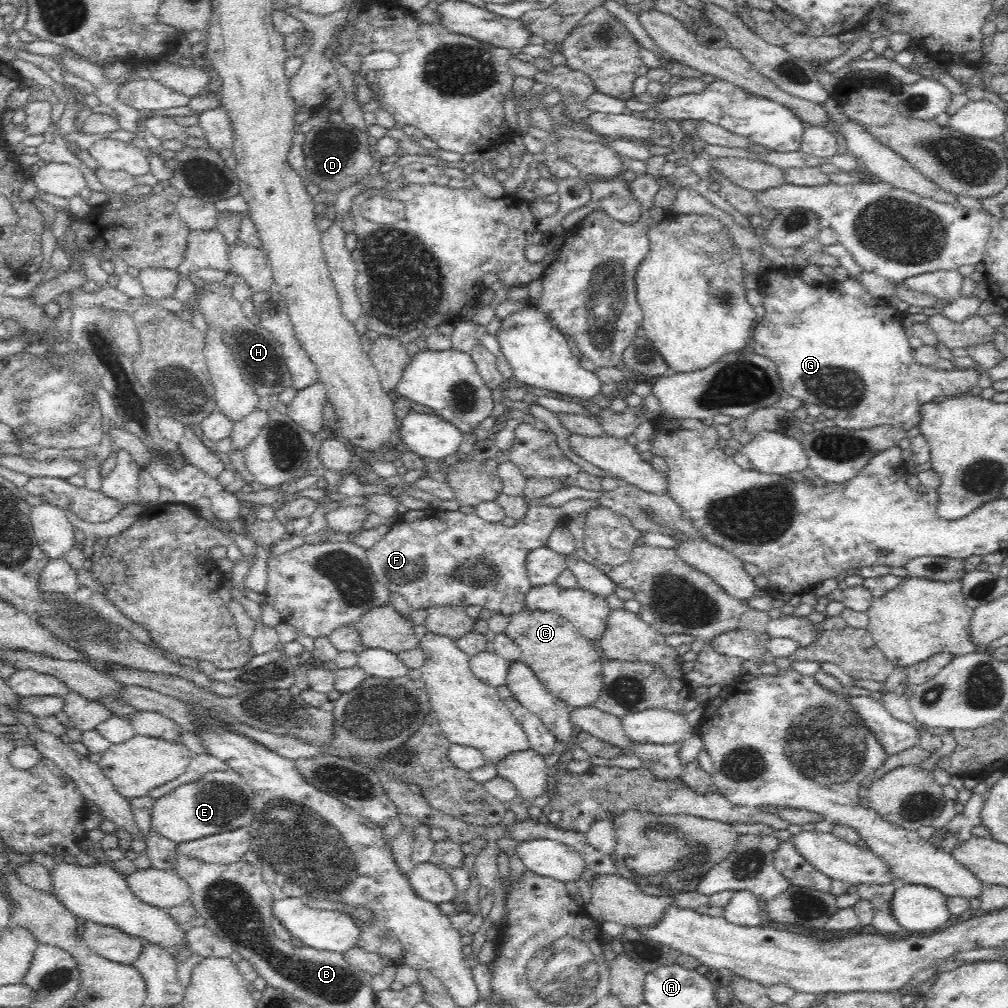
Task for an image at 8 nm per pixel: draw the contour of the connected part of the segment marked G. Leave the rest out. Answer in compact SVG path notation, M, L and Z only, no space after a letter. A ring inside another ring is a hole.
M770 273L766 276L768 286L764 288L764 295L760 298L763 304L765 314L764 317L757 321L752 332L752 343L749 348L760 356L769 358L776 364L777 372L782 382L782 388L787 395L790 395L798 401L801 405L816 404L820 406L821 414L826 418L833 420L836 427L845 428L848 430L866 430L877 426L895 426L904 429L905 431L911 428L916 428L919 424L919 408L923 404L932 402L939 396L956 397L966 395L970 390L974 390L980 382L981 372L978 367L968 367L967 369L941 370L933 366L922 366L920 363L914 361L914 341L910 341L904 332L905 328L902 327L905 313L891 307L885 299L872 297L867 289L859 283L859 281L852 279L849 276L843 283L835 283L830 281L828 284L807 284L802 277L797 274L795 276L788 276L788 274L781 275Z

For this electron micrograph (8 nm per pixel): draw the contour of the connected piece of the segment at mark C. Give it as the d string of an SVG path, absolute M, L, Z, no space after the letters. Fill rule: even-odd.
M526 608L509 618L506 637L518 646L519 660L528 664L546 690L570 709L595 705L603 689L603 676L594 643L583 638L570 622L556 613Z

